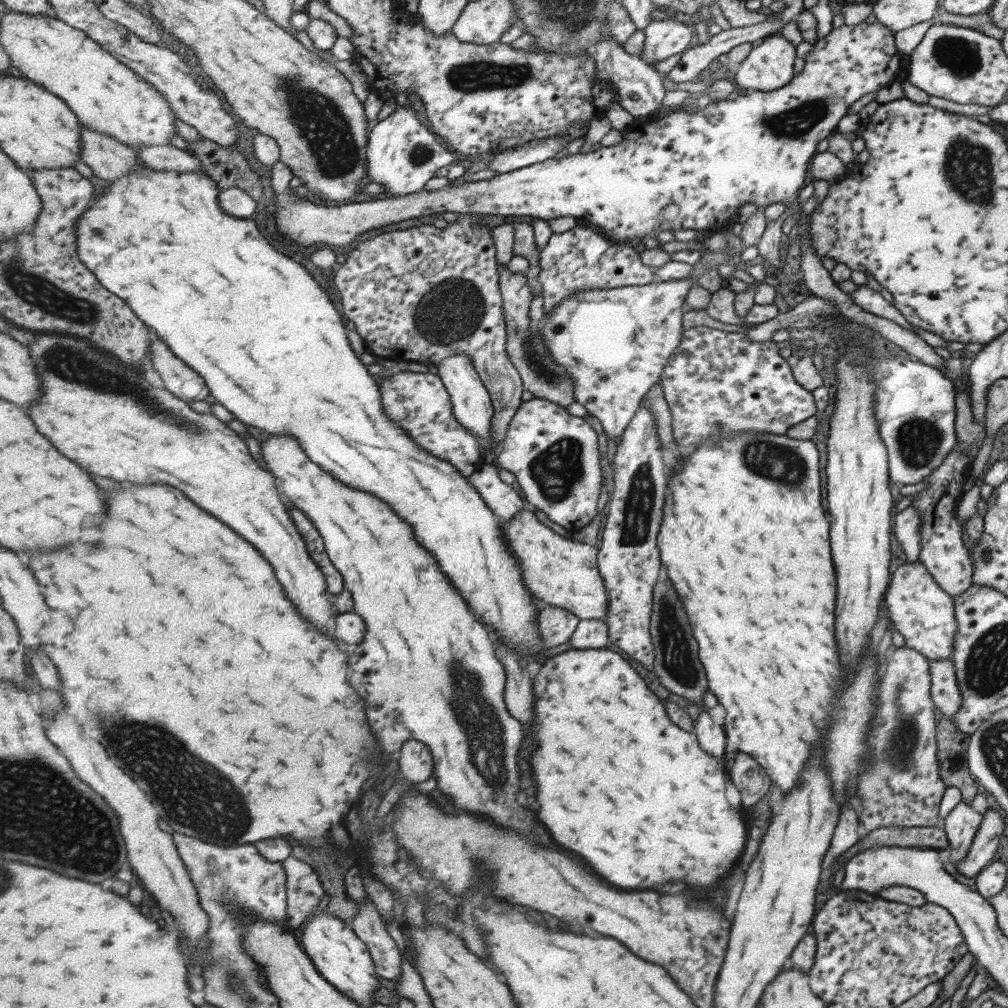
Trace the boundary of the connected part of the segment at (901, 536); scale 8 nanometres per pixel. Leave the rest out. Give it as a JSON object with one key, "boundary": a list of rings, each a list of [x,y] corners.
{"boundary":[[[911,505],[894,514],[893,536],[906,554],[907,563],[918,559],[921,548],[920,524],[919,511]]]}

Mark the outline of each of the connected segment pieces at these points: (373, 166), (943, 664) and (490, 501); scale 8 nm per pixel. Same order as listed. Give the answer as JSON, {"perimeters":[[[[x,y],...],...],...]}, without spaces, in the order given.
{"perimeters":[[[[413,100],[413,105],[410,107],[400,107],[397,108],[391,115],[389,115],[386,119],[377,121],[375,124],[372,125],[371,128],[371,134],[369,134],[369,161],[368,161],[368,176],[369,176],[369,182],[374,182],[379,185],[383,185],[386,189],[387,195],[394,195],[395,197],[398,197],[399,195],[409,195],[414,194],[417,192],[420,192],[424,189],[424,187],[435,177],[435,174],[437,174],[437,170],[439,168],[443,168],[443,166],[448,166],[449,164],[453,164],[457,158],[460,158],[460,156],[467,156],[462,155],[461,153],[452,152],[441,142],[440,138],[433,133],[433,131],[430,130],[428,126],[425,126],[423,119],[419,118],[417,116],[417,110],[415,110],[415,106],[417,106],[416,101]]],[[[928,660],[928,662],[929,694],[934,708],[937,708],[944,717],[951,718],[961,704],[952,663],[950,660]]],[[[483,464],[482,468],[468,479],[501,523],[511,520],[525,508],[523,496],[521,498],[519,492],[500,477],[497,464]]]]}

